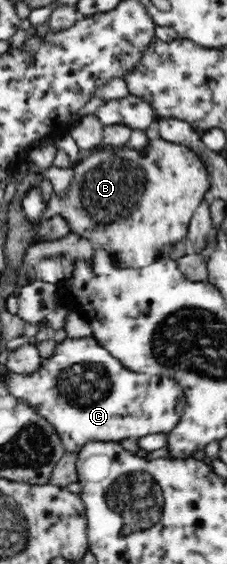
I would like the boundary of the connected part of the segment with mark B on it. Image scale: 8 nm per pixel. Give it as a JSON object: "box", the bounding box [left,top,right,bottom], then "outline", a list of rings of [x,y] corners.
{"box":[46,138,211,268],"outline":[[[161,138],[147,140],[135,151],[129,151],[125,147],[107,147],[97,154],[86,153],[82,160],[73,166],[75,176],[69,188],[69,196],[59,198],[52,194],[46,208],[47,212],[51,217],[58,215],[64,217],[70,223],[72,232],[89,240],[98,238],[99,242],[103,243],[103,249],[115,253],[121,265],[129,268],[148,265],[155,257],[169,256],[169,246],[177,240],[186,238],[188,224],[203,202],[205,192],[211,186],[209,167],[198,152]]]}

